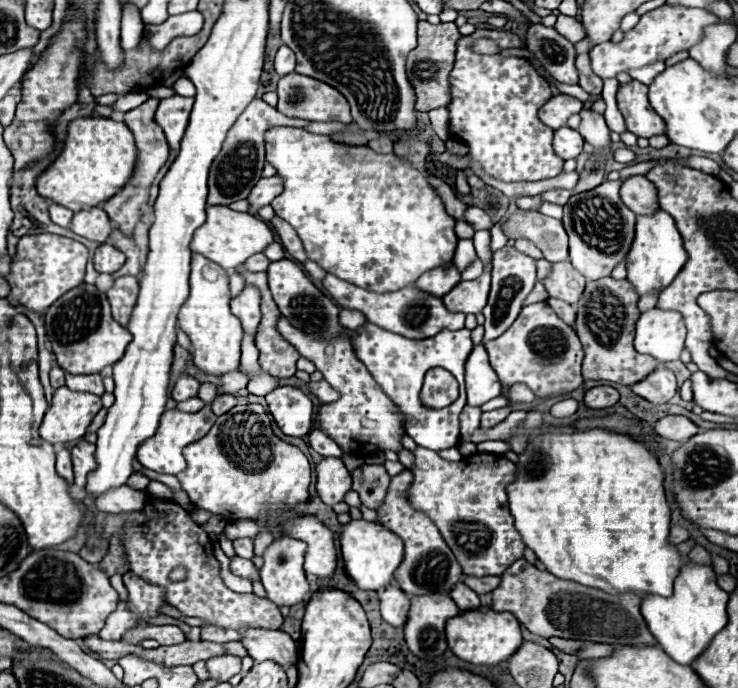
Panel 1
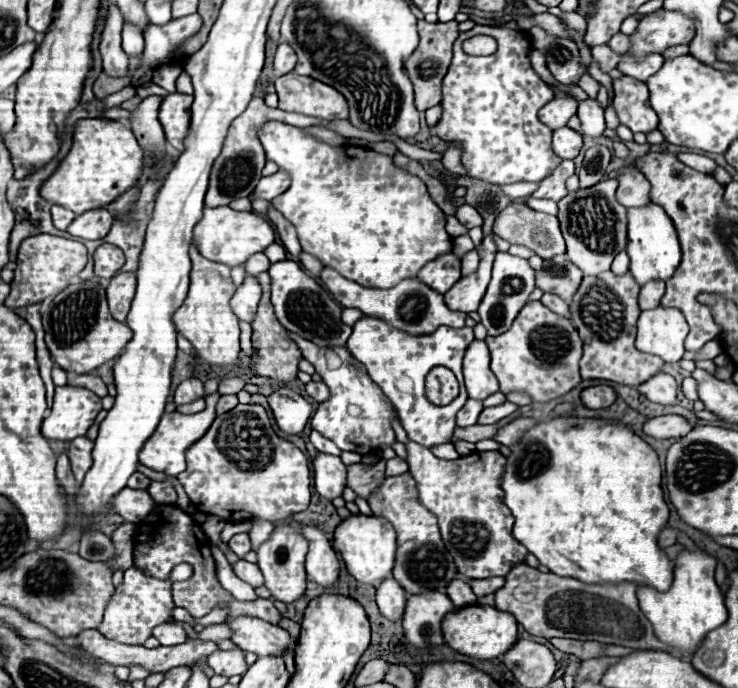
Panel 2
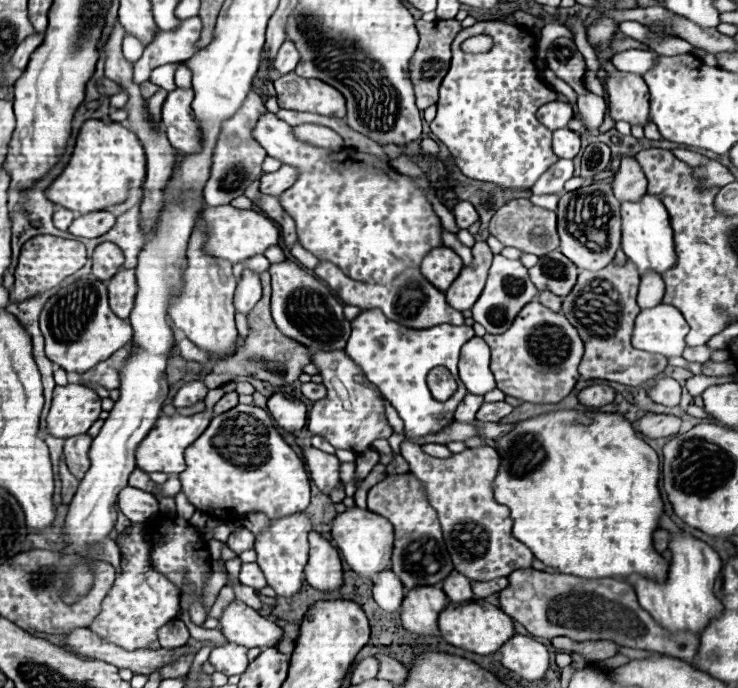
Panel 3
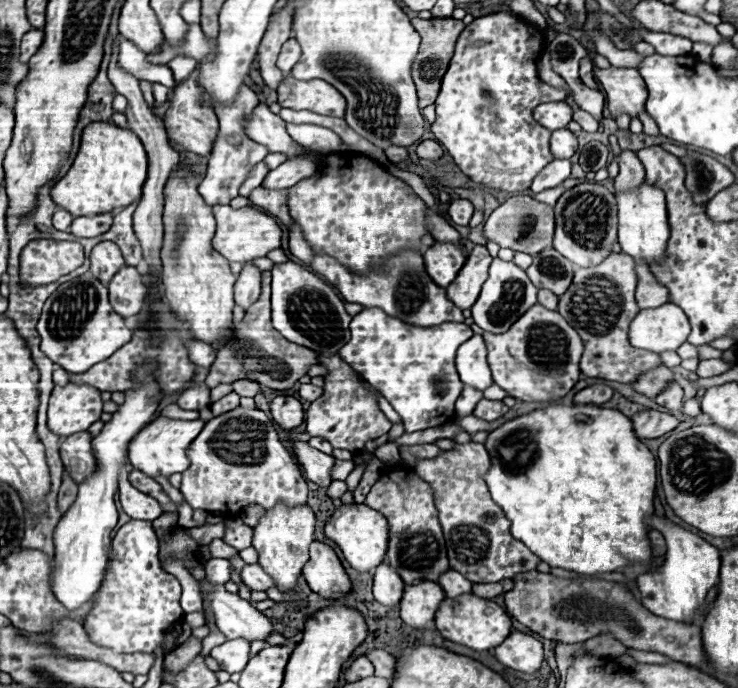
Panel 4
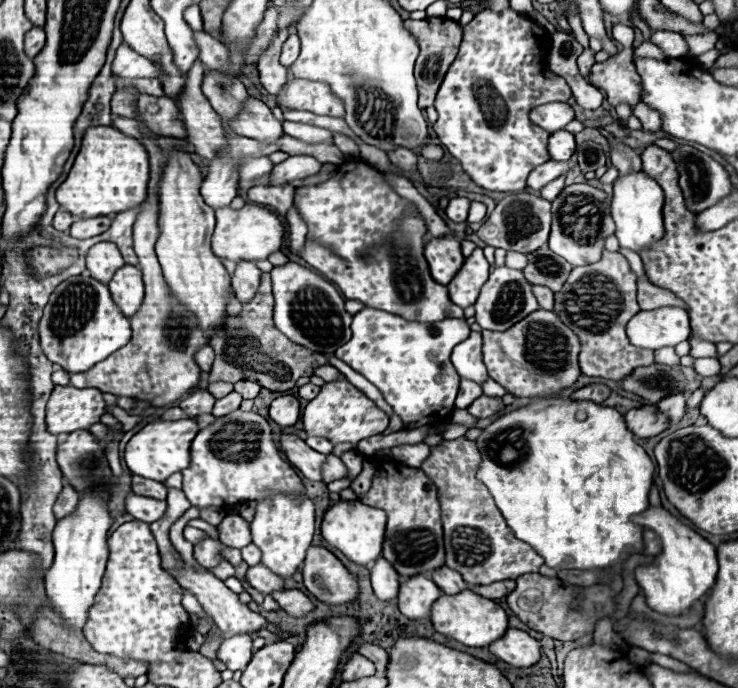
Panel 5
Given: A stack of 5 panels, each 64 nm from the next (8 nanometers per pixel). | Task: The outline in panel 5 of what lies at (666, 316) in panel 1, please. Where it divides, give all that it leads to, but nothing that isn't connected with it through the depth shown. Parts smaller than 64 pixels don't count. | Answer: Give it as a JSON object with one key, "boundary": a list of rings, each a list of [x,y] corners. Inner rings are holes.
{"boundary":[[[672,306],[642,310],[628,322],[628,338],[634,346],[650,350],[676,346],[690,338],[688,312]]]}

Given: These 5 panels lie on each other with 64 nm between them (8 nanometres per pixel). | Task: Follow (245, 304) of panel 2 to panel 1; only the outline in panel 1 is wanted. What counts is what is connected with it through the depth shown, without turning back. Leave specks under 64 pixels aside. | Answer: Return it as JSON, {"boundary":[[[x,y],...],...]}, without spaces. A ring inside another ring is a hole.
{"boundary":[[[246,284],[244,290],[230,300],[230,310],[234,316],[240,318],[242,328],[254,336],[256,326],[260,322],[260,290],[256,286]]]}

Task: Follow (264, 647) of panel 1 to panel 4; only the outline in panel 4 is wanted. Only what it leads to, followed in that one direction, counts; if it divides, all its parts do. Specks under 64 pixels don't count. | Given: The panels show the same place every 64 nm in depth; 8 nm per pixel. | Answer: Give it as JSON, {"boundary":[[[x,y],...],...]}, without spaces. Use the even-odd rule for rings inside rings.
{"boundary":[[[206,578],[198,580],[198,586],[202,600],[210,602],[216,626],[226,634],[228,640],[246,638],[248,642],[264,642],[266,636],[272,634],[270,620],[254,606],[250,606],[248,600],[242,600],[238,594],[230,594],[222,584],[212,586]]]}

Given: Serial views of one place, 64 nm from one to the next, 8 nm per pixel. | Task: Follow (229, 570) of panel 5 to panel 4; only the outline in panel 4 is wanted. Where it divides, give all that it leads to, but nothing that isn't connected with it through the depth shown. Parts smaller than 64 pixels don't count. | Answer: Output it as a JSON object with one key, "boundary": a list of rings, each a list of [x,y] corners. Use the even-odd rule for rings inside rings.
{"boundary":[[[213,558],[205,565],[205,578],[213,585],[225,584],[230,579],[231,564],[222,558]]]}

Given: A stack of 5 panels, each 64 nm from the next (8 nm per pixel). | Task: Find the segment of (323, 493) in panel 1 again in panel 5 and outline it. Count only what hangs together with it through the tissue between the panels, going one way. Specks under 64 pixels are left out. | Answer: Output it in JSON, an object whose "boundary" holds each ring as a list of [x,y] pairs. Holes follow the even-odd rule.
{"boundary":[[[282,434],[280,436],[280,450],[286,456],[286,460],[300,470],[306,478],[310,480],[320,480],[320,466],[326,460],[324,454],[312,450],[302,438],[298,438],[296,434]]]}

